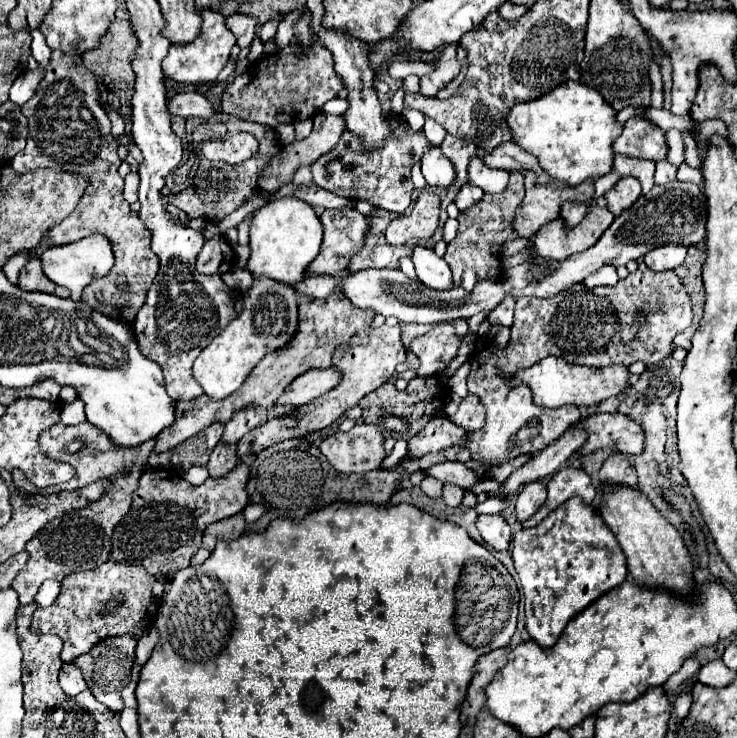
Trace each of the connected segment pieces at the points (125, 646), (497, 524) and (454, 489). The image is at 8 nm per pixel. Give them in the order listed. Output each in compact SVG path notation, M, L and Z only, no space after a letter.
M115 636L111 640L103 640L99 642L87 656L79 656L73 664L83 672L83 678L89 686L89 690L93 692L93 696L109 706L113 712L121 712L123 710L123 700L121 700L121 688L129 682L129 674L131 674L131 664L135 658L135 640L133 636Z
M479 514L475 526L477 526L481 538L485 540L485 544L489 548L493 548L497 552L503 552L503 550L509 548L511 528L509 528L509 524L505 522L505 518L501 514L495 514L495 516Z
M447 484L447 486L443 488L443 500L445 500L445 504L451 506L451 508L457 508L457 506L461 504L463 494L465 494L465 490L459 488L459 486L453 486L453 484Z

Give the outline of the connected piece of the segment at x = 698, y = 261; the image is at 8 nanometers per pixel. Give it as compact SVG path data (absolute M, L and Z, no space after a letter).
M691 246L691 248L687 248L685 262L679 268L675 268L675 272L681 276L689 294L705 294L703 292L703 280L701 280L701 266L703 266L705 256L707 254L701 248Z

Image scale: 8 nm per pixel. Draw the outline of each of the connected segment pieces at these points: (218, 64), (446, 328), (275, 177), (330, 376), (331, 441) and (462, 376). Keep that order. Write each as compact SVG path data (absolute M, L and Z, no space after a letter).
M203 10L201 12L201 32L191 44L175 44L169 48L169 54L163 60L163 74L165 80L175 80L183 84L201 84L201 82L213 82L217 74L227 64L227 58L231 54L231 48L235 46L235 36L227 32L225 18L219 12Z
M435 324L433 330L429 330L423 336L417 336L409 346L409 350L421 360L417 374L419 376L441 374L455 358L459 344L461 338L453 334L451 324Z
M319 114L313 118L313 132L305 138L305 140L295 140L293 144L289 146L283 146L281 152L277 156L273 156L267 166L263 168L261 176L259 176L259 188L269 192L269 194L275 194L283 184L291 182L293 180L293 174L297 168L301 166L309 166L313 164L317 158L321 158L323 154L327 154L341 138L341 134L345 132L347 124L345 124L345 118L343 116L333 116L333 114Z
M333 368L305 372L303 376L297 376L285 388L285 392L277 398L275 406L285 406L285 404L303 406L303 404L309 404L311 400L323 396L323 392L329 392L331 388L335 388L335 380L339 380L339 372L335 372Z
M355 424L349 432L337 432L319 446L337 472L371 472L385 458L383 434L375 424Z
M465 362L447 381L447 386L451 393L464 398L468 394L467 378L471 370L471 363Z

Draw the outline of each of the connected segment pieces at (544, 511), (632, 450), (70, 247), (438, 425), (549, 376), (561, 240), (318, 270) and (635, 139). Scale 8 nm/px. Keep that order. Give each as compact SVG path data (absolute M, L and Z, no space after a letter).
M561 468L559 472L555 472L549 478L547 488L549 488L547 502L539 508L537 514L533 514L533 518L521 522L523 528L539 524L551 510L555 510L557 506L561 506L563 502L567 502L573 496L579 496L585 504L591 504L595 500L595 496L597 496L593 480L581 468Z
M593 414L587 418L587 444L579 454L599 448L611 448L625 454L641 454L645 448L645 432L641 424L625 414Z
M93 234L87 238L81 238L77 242L71 244L63 244L63 246L49 246L43 254L41 254L41 266L43 266L43 274L59 284L71 290L71 298L77 302L77 298L81 300L81 292L83 288L95 280L105 276L111 266L113 266L113 250L111 250L111 242L103 236L103 234Z
M431 418L423 430L419 430L409 440L409 452L403 460L417 460L429 452L439 452L449 446L459 444L459 440L465 440L467 432L463 432L459 426L451 424L447 418Z
M543 358L541 362L533 364L527 370L517 370L511 378L511 384L525 384L531 394L533 402L547 408L559 408L565 404L575 406L597 406L599 402L607 400L609 396L615 396L623 392L629 384L629 370L623 366L607 366L607 368L583 368L577 364L569 364L565 358Z
M591 206L585 218L571 230L567 230L561 220L553 220L535 234L535 252L545 260L561 262L571 254L591 248L611 226L613 218L607 208Z
M335 208L335 210L325 210L321 214L321 222L325 228L323 234L323 244L319 250L319 256L307 266L307 276L339 276L351 256L355 256L355 252L359 252L359 248L363 246L363 236L367 232L367 218L363 214L359 214L355 208Z
M631 118L625 122L619 140L615 140L615 154L661 162L667 158L665 132L647 118Z

